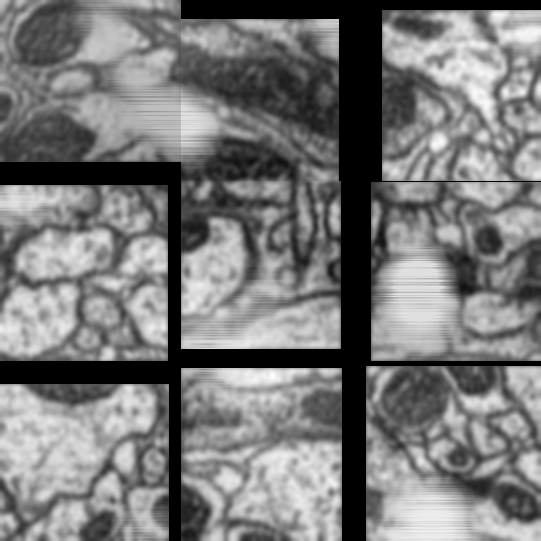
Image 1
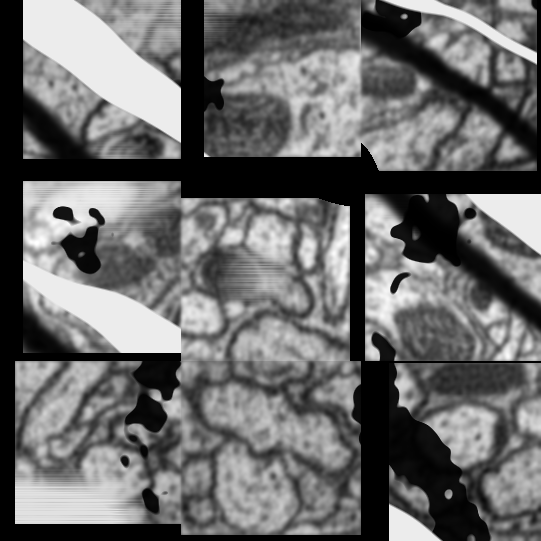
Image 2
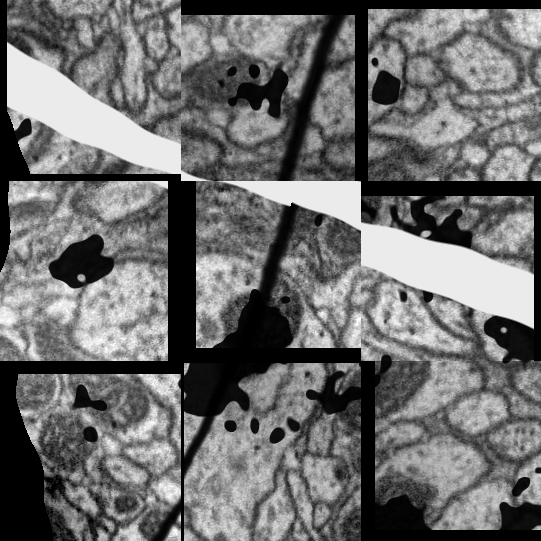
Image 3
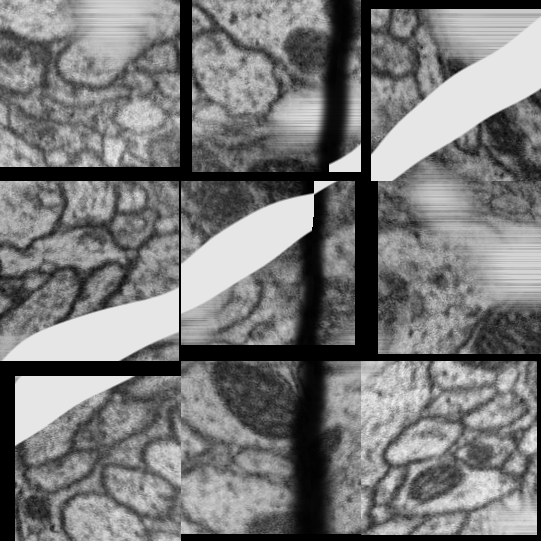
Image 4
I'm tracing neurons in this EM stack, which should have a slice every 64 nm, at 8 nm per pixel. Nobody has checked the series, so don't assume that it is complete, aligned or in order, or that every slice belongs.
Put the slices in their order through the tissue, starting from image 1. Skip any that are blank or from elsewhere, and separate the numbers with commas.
1, 2, 3, 4

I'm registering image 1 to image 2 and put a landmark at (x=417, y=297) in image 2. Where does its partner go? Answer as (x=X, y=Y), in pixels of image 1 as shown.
(x=62, y=118)

